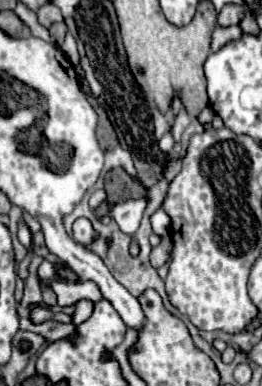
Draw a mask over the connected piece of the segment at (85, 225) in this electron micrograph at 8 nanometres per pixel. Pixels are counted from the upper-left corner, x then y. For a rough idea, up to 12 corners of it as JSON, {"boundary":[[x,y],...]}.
{"boundary":[[86,217],[72,225],[72,239],[88,247],[96,239],[96,231]]}

